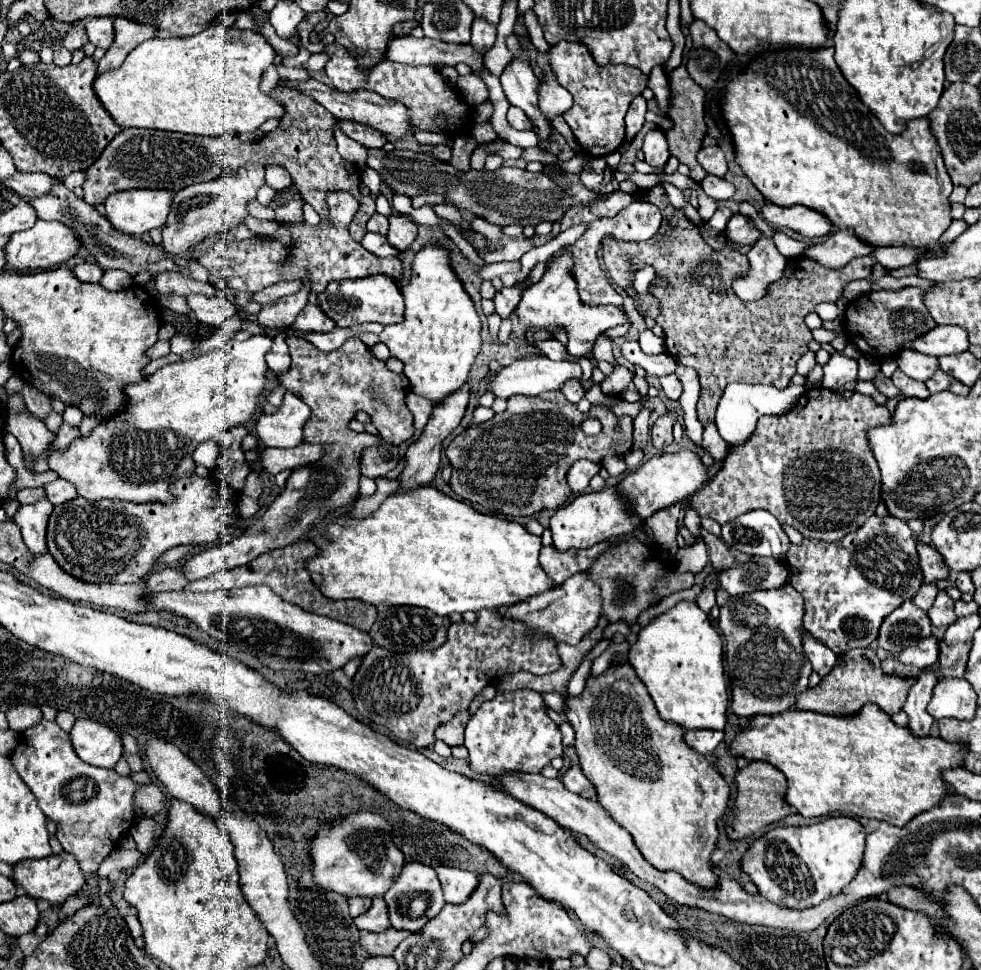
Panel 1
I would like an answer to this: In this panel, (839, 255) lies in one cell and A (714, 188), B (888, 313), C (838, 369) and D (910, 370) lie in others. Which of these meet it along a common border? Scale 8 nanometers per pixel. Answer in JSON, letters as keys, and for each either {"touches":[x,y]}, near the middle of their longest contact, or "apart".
{"A":"apart","B":"apart","C":"apart","D":"apart"}

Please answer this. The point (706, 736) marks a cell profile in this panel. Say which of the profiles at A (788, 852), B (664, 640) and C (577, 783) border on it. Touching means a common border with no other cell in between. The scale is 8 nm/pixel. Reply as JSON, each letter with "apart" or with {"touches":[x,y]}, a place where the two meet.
{"A":"apart","B":{"touches":[704,728]},"C":"apart"}

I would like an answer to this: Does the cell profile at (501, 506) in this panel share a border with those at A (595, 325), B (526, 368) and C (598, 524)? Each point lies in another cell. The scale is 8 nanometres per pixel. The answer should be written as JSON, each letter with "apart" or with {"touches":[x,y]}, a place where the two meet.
{"A":"apart","B":{"touches":[533,396]},"C":{"touches":[565,504]}}

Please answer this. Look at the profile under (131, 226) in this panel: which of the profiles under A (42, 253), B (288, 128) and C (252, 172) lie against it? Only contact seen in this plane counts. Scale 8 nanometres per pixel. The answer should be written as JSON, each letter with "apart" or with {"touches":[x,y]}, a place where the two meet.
{"A":"apart","B":{"touches":[138,188]},"C":{"touches":[169,210]}}

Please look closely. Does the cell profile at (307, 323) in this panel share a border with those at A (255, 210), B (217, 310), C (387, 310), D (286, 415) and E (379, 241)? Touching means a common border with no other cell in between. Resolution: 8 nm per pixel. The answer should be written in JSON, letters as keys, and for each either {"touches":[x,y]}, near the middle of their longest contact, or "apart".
{"A":"apart","B":"apart","C":{"touches":[326,316]},"D":"apart","E":"apart"}

